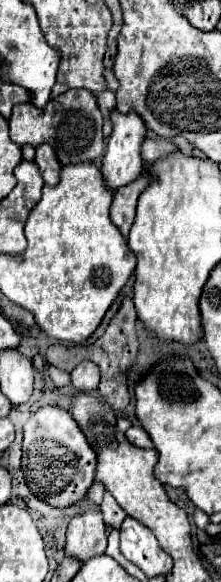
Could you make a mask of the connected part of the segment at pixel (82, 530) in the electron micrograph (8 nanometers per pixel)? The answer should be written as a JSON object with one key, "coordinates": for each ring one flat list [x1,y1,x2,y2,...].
{"coordinates":[[86,510,76,514,68,524,66,554,86,562,106,550,106,524,100,510]]}

